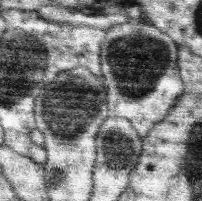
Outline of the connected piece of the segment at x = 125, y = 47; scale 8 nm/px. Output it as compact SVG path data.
M145 19L131 20L126 23L111 25L106 30L106 37L101 44L101 73L107 90L107 108L110 116L126 118L144 139L155 123L162 121L178 99L185 93L177 64L178 45L165 31L158 30Z

